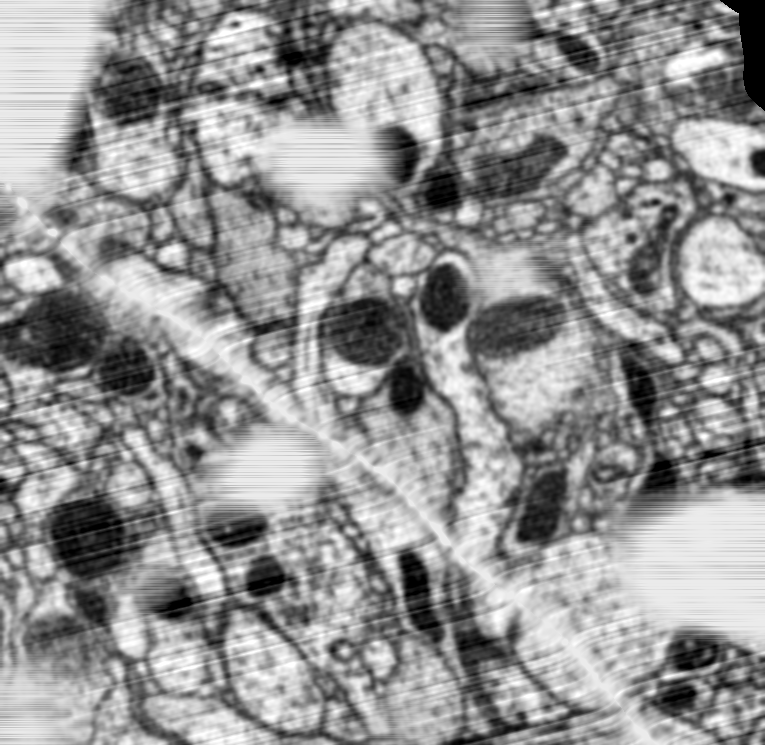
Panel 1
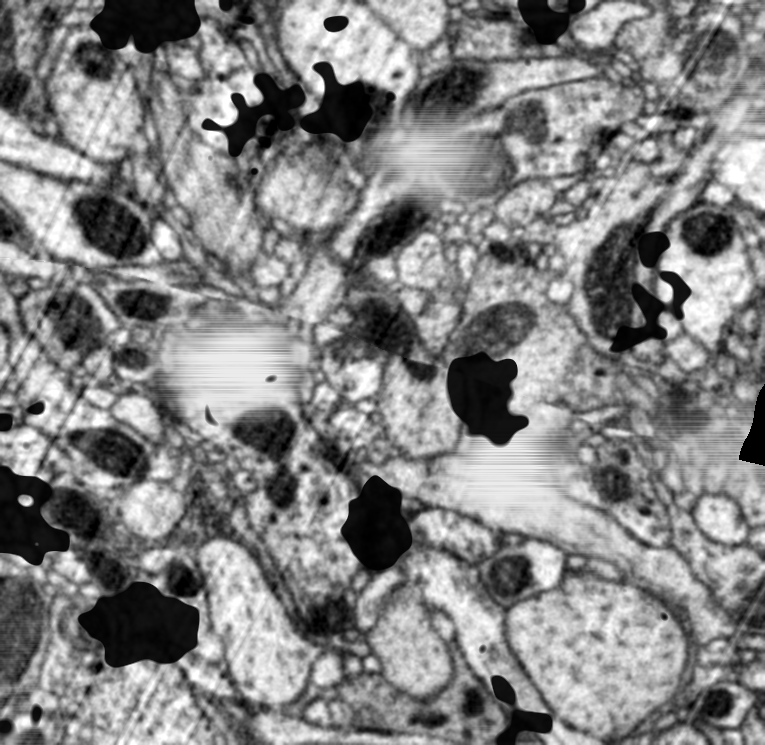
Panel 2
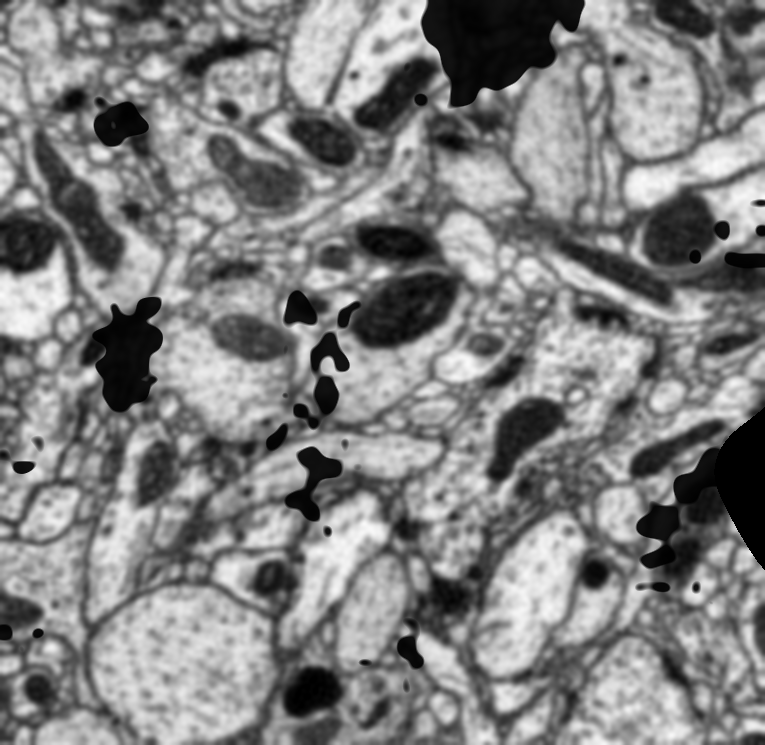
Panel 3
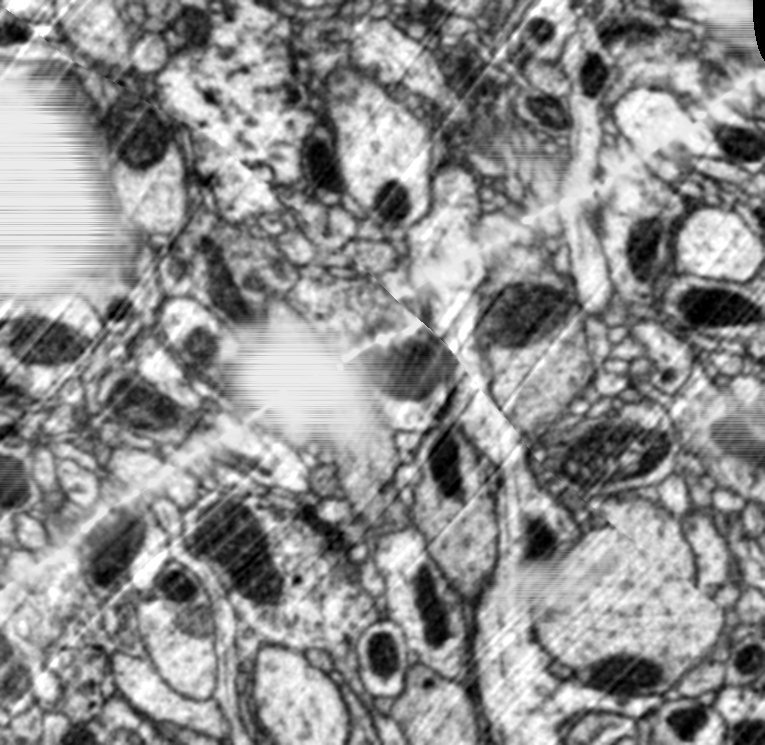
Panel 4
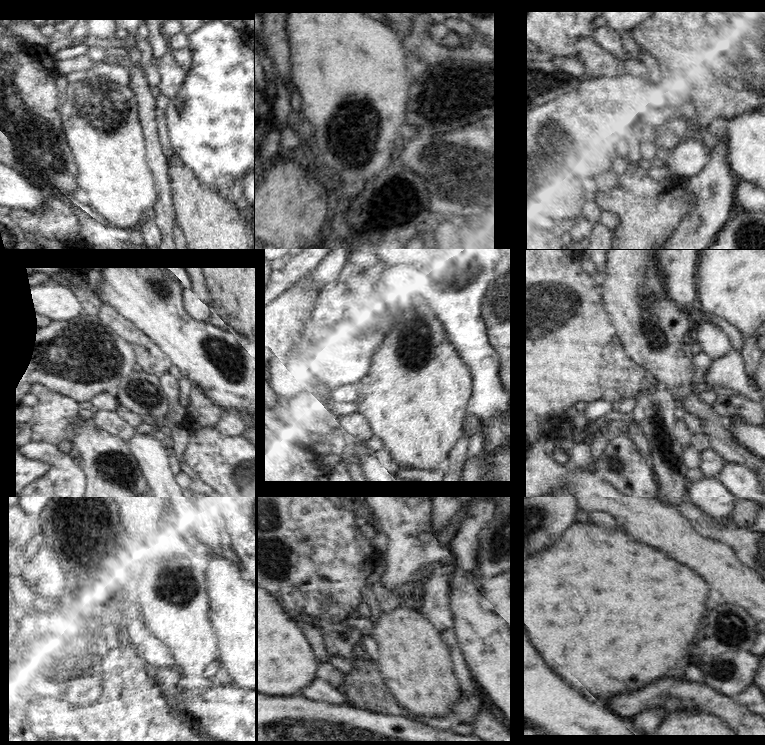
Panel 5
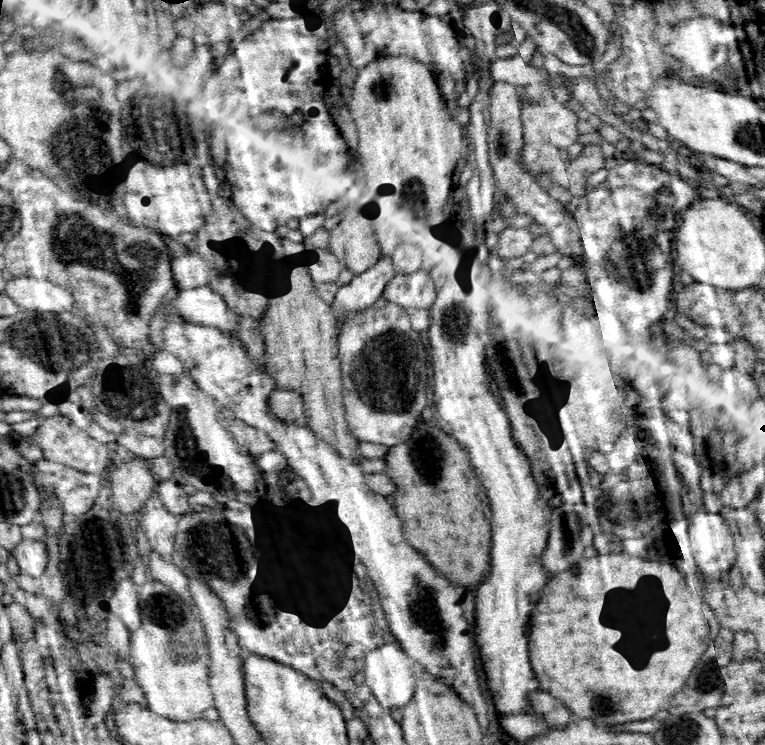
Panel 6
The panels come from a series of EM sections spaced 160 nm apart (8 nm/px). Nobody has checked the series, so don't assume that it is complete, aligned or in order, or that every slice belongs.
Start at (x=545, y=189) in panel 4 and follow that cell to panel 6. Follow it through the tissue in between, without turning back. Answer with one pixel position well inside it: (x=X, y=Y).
(x=544, y=147)

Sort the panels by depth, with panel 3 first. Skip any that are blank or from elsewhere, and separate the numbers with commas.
3, 2, 5, 1, 6, 4

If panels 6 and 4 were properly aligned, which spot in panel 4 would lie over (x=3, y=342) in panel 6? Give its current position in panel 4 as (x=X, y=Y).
(x=10, y=346)

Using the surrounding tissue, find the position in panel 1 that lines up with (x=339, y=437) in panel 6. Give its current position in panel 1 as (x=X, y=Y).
(x=316, y=399)

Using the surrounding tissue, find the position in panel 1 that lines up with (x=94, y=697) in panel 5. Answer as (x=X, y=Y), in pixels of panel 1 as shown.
(x=91, y=693)

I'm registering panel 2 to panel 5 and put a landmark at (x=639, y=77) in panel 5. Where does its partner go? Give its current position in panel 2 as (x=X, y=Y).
(x=618, y=72)

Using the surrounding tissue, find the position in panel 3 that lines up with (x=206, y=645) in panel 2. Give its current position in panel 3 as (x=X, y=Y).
(x=572, y=639)

